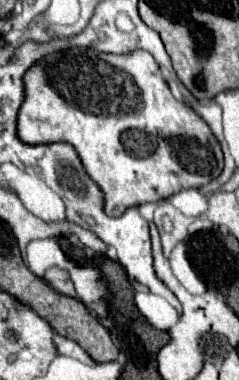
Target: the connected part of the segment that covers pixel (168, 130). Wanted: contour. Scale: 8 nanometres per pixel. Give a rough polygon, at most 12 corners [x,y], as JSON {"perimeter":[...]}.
{"perimeter":[[153,56],[25,74],[17,134],[73,144],[107,216],[223,172]]}

